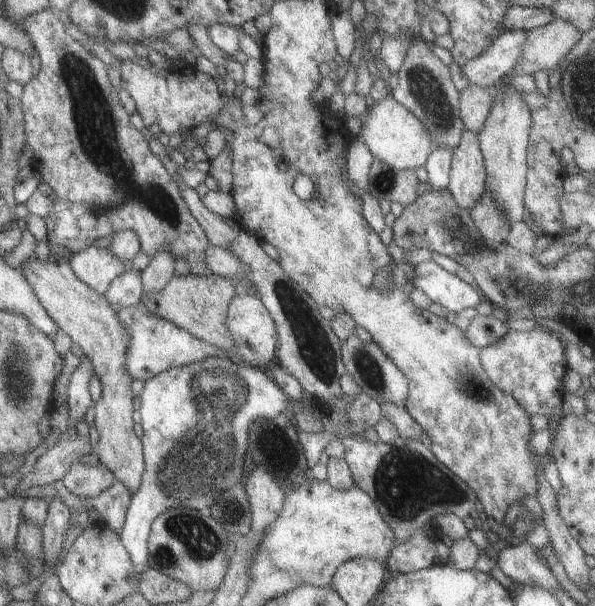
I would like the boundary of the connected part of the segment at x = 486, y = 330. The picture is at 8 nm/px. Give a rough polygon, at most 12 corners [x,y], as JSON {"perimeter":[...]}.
{"perimeter":[[479,314],[464,333],[483,348],[510,330],[506,321]]}

